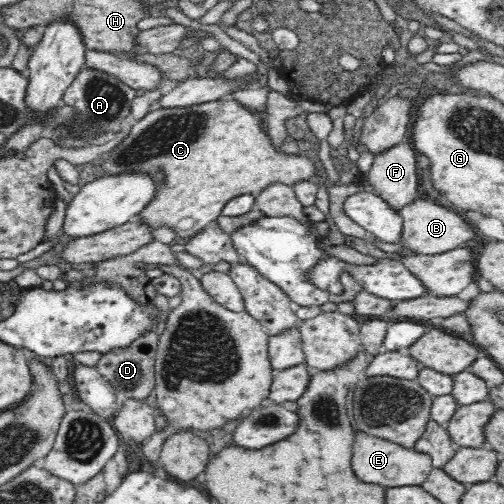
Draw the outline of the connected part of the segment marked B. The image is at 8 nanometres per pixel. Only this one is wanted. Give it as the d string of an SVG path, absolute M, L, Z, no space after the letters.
M416 198L405 204L400 213L403 218L402 246L409 246L418 255L435 255L458 247L466 247L471 240L479 240L475 228L451 208L438 205L428 199Z

